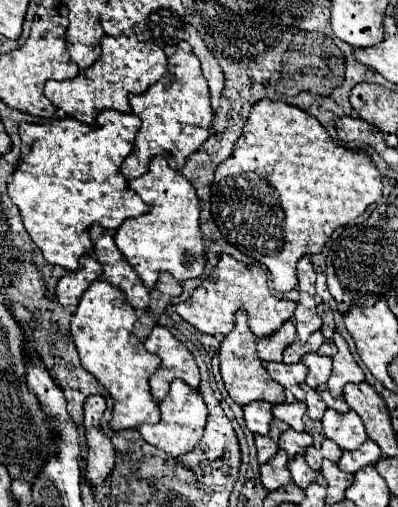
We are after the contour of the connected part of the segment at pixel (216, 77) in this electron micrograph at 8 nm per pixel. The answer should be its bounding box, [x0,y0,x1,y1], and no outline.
[192,45,224,111]

